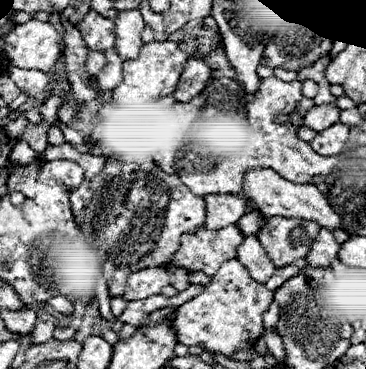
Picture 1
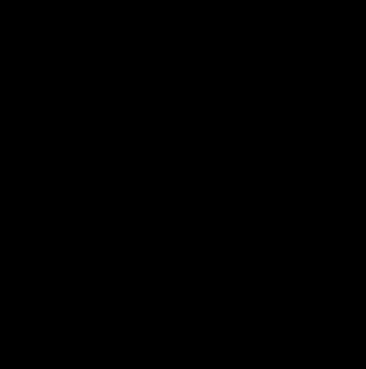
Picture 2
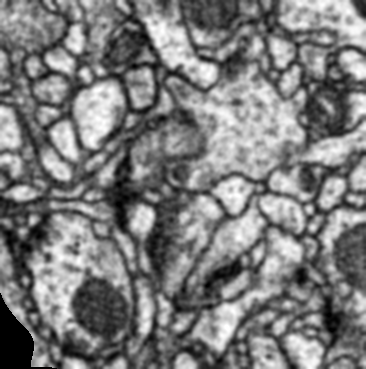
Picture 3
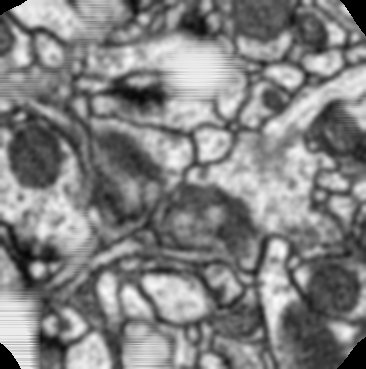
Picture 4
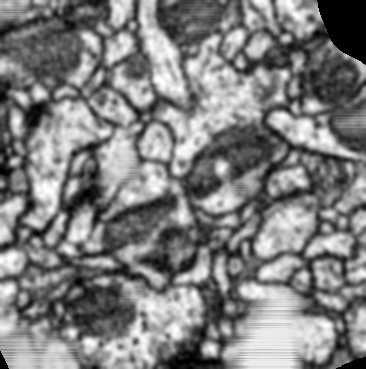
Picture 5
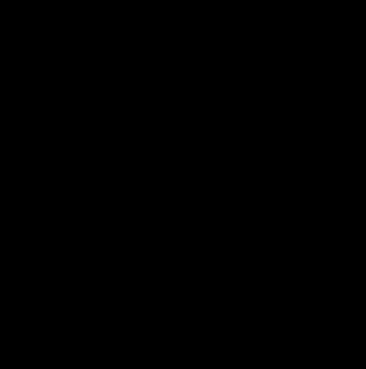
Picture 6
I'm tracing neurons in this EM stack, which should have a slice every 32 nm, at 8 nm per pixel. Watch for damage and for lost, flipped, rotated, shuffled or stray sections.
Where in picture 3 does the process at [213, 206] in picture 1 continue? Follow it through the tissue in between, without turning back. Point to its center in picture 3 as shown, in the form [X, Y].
[233, 192]

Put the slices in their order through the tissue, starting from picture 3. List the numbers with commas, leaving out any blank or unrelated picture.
3, 4, 5, 1

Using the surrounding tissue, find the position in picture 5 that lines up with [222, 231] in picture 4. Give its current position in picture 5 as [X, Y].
[240, 164]

